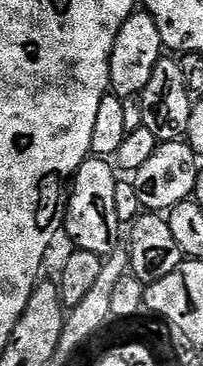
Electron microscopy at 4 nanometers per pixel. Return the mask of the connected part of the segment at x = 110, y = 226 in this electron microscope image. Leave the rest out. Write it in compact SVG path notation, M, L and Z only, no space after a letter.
M93 155L87 157L86 162L74 172L64 205L64 233L70 236L74 249L92 251L92 255L104 259L112 250L119 248L118 236L124 233L124 222L116 215L119 180L119 174L109 160Z

